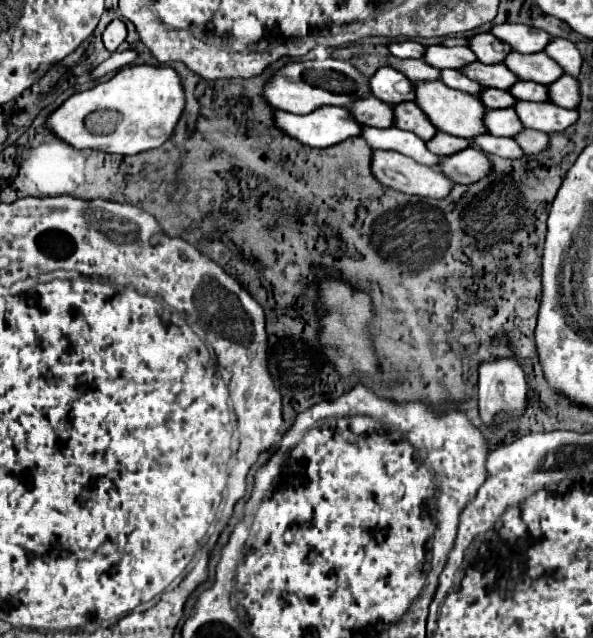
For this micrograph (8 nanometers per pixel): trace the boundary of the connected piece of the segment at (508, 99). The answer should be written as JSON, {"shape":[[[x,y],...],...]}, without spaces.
{"shape":[[[486,88],[484,94],[480,94],[480,100],[492,110],[492,108],[512,108],[516,104],[516,98],[506,92],[506,90],[496,90],[496,88]]]}

